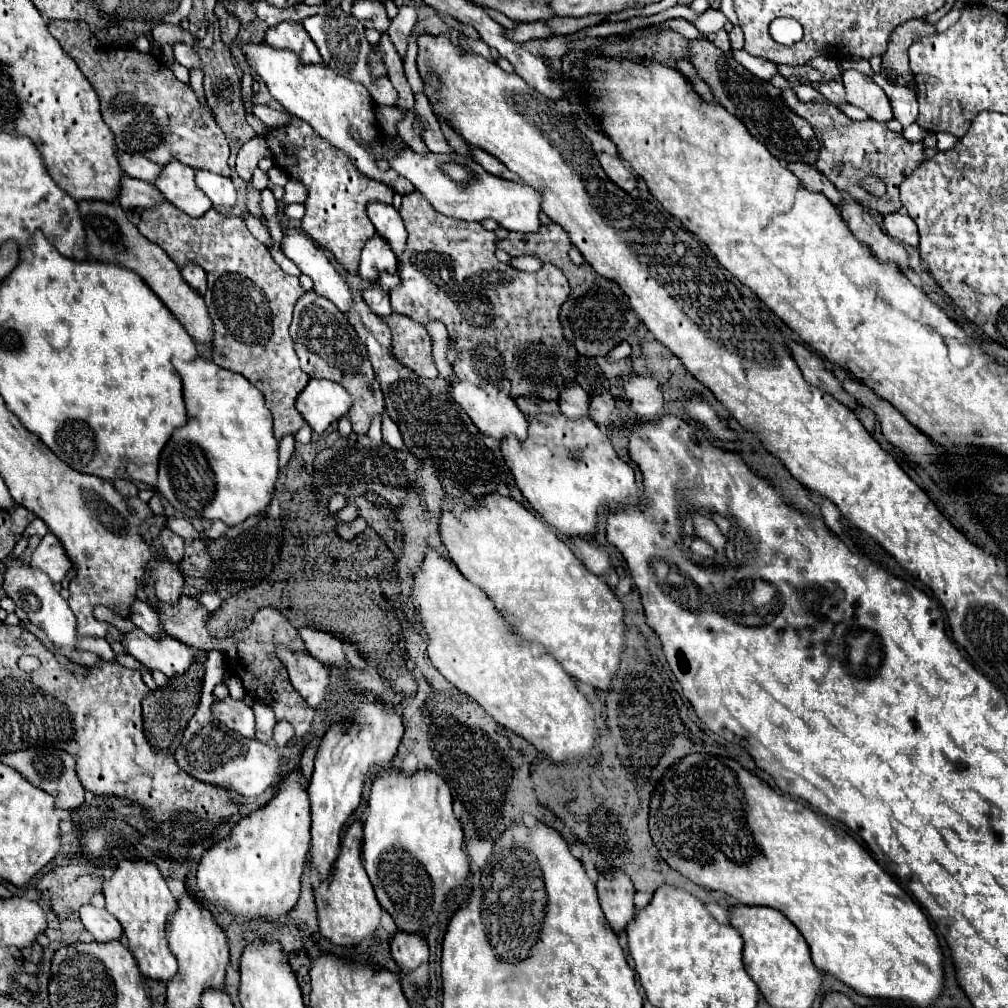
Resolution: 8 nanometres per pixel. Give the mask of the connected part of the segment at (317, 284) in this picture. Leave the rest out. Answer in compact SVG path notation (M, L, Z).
M284 226L282 252L302 270L302 274L314 280L314 292L334 302L344 314L352 306L350 286L328 262L328 258L316 248L314 240L302 230Z

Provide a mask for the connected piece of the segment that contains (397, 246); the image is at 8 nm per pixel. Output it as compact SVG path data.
M372 200L372 202L368 202L366 212L368 212L368 218L372 220L372 224L376 226L378 234L384 236L390 242L392 250L400 256L404 250L404 242L406 242L406 230L404 230L404 222L402 222L398 210L390 204Z

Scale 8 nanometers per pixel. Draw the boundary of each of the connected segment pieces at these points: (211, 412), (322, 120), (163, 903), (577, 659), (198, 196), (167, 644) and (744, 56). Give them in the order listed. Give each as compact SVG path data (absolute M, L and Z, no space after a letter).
M202 356L190 362L174 358L172 364L182 376L188 422L174 430L160 454L158 490L176 510L188 516L222 520L228 526L236 526L266 508L278 478L278 442L272 432L270 410L264 404L262 392L238 372L226 370Z
M264 42L242 44L242 52L246 54L246 62L266 82L272 98L278 100L286 108L286 112L308 122L314 128L314 132L320 134L324 140L328 140L334 148L342 150L356 164L356 168L362 174L366 174L368 178L374 178L378 182L390 184L400 194L414 192L414 186L406 178L398 176L394 170L382 172L376 166L376 158L374 158L372 150L360 146L352 136L352 130L358 130L366 142L372 142L372 140L376 140L376 136L380 132L378 124L376 124L374 108L372 108L374 102L372 102L368 90L364 88L364 84L350 82L348 78L332 72L328 66L304 64L292 50L278 50L278 48L266 46Z
M118 848L112 850L112 856L116 858L118 866L114 876L102 884L106 908L122 924L124 936L128 938L128 948L134 954L140 972L146 978L168 982L178 970L176 958L170 952L166 938L166 914L176 910L176 900L156 864L146 860L128 860Z
M488 494L480 502L464 504L462 498L442 498L440 504L440 538L448 556L458 570L474 584L478 584L494 600L500 614L516 628L524 640L536 640L562 664L562 668L576 680L592 684L594 688L608 688L612 674L618 670L620 650L624 650L624 610L620 600L608 584L594 576L572 550L514 498Z
M178 160L164 164L160 176L154 180L154 186L170 204L186 212L188 216L202 216L212 208L212 202L194 184L194 170L180 164Z
M136 628L128 634L122 634L122 646L140 664L150 670L160 670L168 678L186 672L194 656L194 650L190 646L184 646L180 640L170 638L170 634L154 638Z
M744 48L742 50L732 50L736 62L740 62L746 70L750 70L752 74L756 74L758 78L762 80L770 80L772 76L778 74L778 66L766 58L760 58L760 56L752 56L748 54Z

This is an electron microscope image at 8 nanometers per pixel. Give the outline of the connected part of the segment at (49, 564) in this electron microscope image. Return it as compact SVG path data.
M48 532L42 538L38 550L32 554L30 566L44 570L52 582L62 582L66 572L72 568L72 562L68 558L64 546L60 544L60 540L52 532Z

